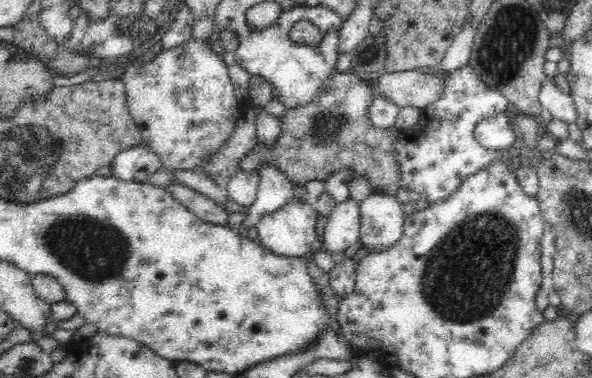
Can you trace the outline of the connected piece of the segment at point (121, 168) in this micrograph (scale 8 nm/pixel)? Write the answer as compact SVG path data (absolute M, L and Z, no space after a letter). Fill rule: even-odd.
M138 144L116 155L111 163L111 174L124 181L146 183L150 175L163 168L154 152Z

